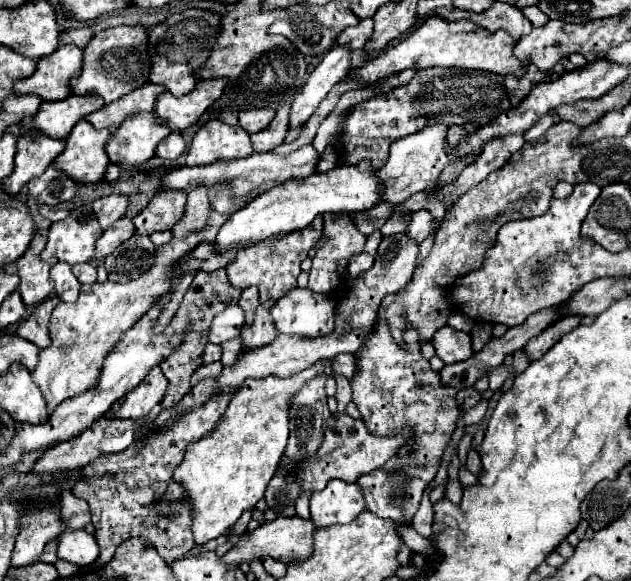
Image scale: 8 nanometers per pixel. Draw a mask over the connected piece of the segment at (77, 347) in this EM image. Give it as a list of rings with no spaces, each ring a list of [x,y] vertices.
[[[213,208],[209,210],[209,220],[203,230],[197,230],[189,234],[187,238],[179,240],[173,238],[171,244],[157,248],[157,262],[151,272],[145,272],[139,280],[127,282],[127,284],[83,284],[79,300],[75,304],[59,304],[49,322],[49,334],[51,334],[51,346],[43,348],[39,354],[39,364],[31,372],[35,384],[39,384],[39,390],[43,392],[43,398],[47,402],[47,408],[57,408],[63,400],[79,396],[91,388],[97,386],[99,372],[103,368],[105,356],[111,352],[111,348],[121,340],[123,332],[131,328],[163,294],[173,290],[173,300],[163,308],[155,332],[161,332],[167,328],[171,318],[175,316],[185,292],[189,290],[189,284],[195,278],[195,272],[175,274],[173,264],[181,260],[185,254],[189,254],[199,242],[213,242],[217,236],[217,230],[221,224],[229,218],[229,214],[219,214]]]

